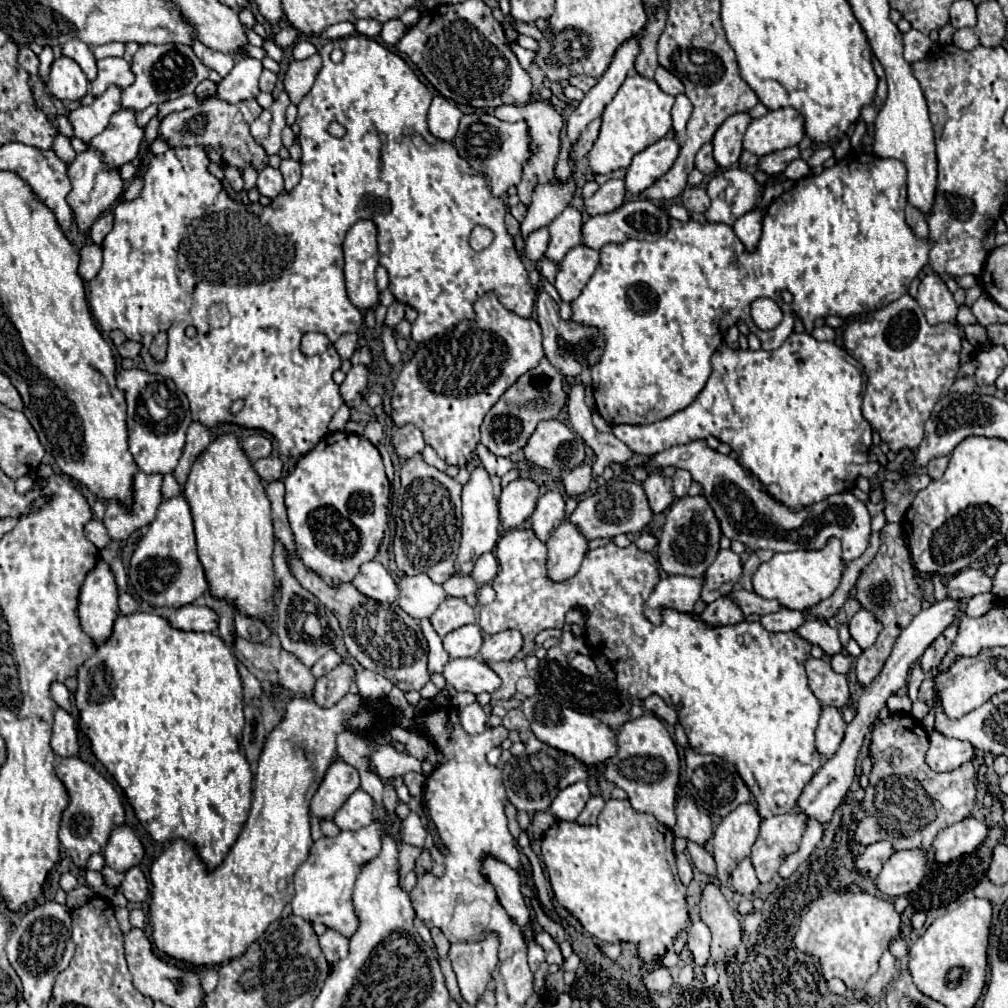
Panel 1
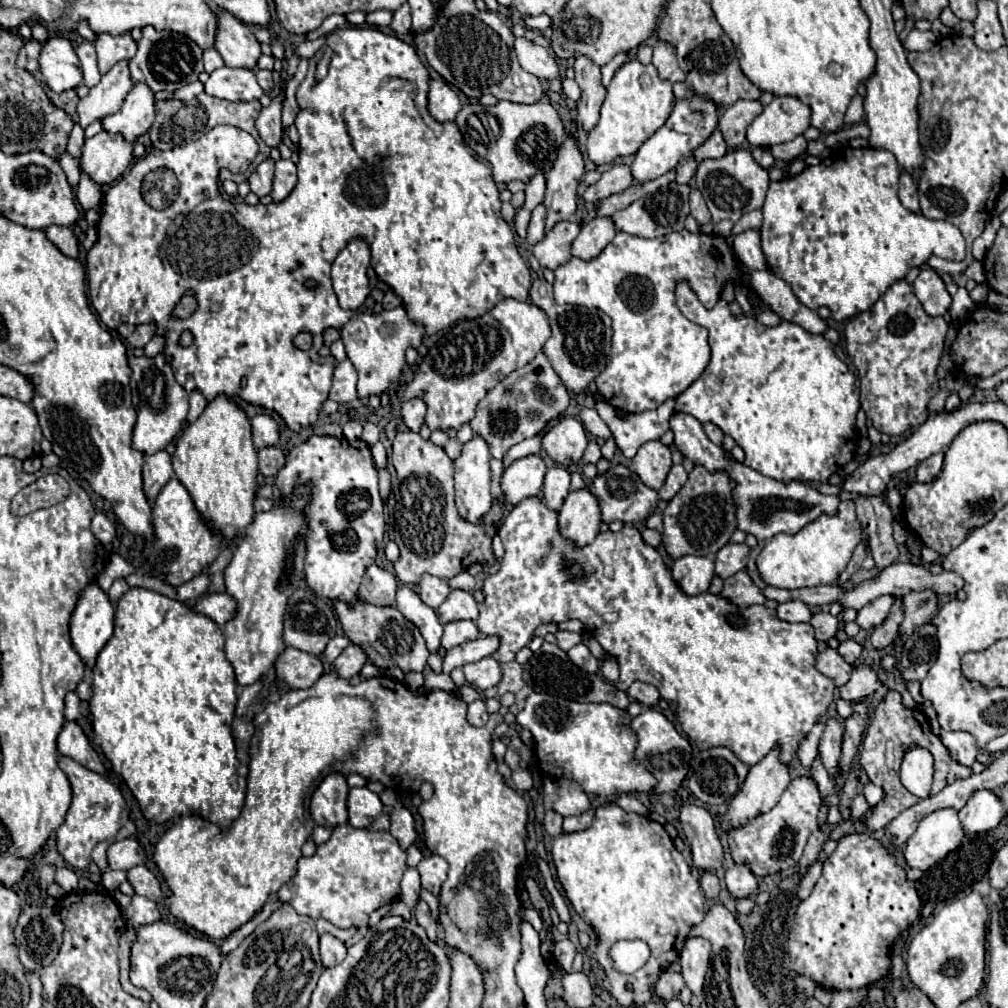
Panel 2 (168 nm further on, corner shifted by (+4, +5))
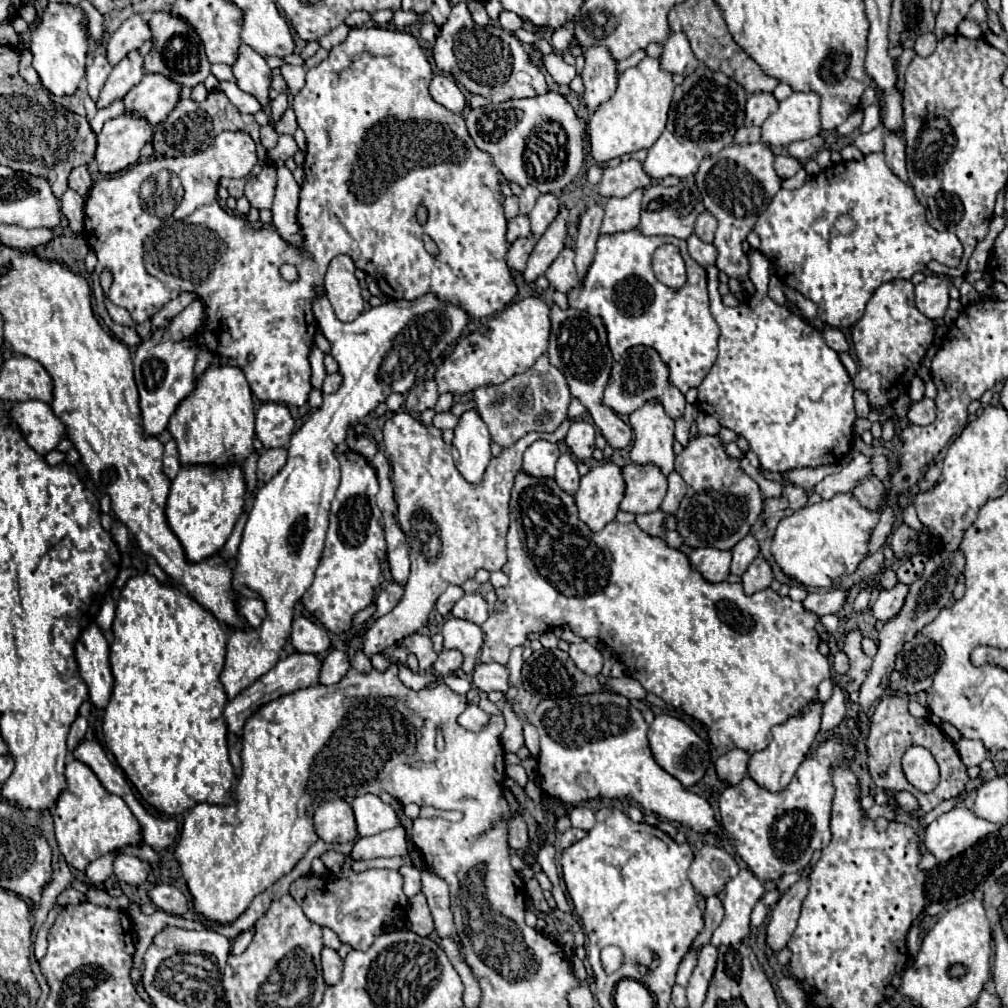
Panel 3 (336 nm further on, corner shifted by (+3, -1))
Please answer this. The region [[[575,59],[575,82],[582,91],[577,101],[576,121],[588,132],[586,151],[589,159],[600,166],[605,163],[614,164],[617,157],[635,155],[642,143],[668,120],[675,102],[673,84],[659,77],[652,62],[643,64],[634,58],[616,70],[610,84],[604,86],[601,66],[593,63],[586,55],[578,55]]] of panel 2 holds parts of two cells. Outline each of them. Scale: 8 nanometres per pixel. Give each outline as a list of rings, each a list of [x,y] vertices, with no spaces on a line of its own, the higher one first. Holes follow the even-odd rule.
[[[586,55],[575,57],[573,69],[575,82],[580,86],[580,99],[577,101],[577,124],[585,132],[590,132],[600,118],[600,110],[607,94],[607,86],[602,83],[601,66],[592,62]]]
[[[634,58],[624,63],[608,84],[600,118],[588,132],[586,151],[589,159],[600,166],[614,164],[617,157],[635,155],[642,143],[666,123],[674,102],[673,84],[659,77],[652,62],[643,64]]]

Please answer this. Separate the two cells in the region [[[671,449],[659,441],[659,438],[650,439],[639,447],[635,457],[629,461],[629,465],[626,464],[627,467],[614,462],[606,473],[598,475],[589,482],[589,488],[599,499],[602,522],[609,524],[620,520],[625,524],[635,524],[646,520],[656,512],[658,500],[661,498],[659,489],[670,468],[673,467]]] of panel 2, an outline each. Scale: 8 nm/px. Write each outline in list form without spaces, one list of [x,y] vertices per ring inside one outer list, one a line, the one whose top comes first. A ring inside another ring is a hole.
[[[659,438],[650,439],[639,447],[629,465],[636,470],[644,485],[657,490],[662,487],[670,468],[673,467],[671,449],[659,441]]]
[[[614,462],[606,473],[598,475],[589,482],[589,488],[598,496],[604,523],[609,524],[612,521],[620,520],[625,524],[635,524],[635,522],[646,520],[656,512],[658,500],[661,498],[659,490],[644,485],[636,470],[633,470],[630,465],[626,465],[627,467],[624,467],[624,465]]]

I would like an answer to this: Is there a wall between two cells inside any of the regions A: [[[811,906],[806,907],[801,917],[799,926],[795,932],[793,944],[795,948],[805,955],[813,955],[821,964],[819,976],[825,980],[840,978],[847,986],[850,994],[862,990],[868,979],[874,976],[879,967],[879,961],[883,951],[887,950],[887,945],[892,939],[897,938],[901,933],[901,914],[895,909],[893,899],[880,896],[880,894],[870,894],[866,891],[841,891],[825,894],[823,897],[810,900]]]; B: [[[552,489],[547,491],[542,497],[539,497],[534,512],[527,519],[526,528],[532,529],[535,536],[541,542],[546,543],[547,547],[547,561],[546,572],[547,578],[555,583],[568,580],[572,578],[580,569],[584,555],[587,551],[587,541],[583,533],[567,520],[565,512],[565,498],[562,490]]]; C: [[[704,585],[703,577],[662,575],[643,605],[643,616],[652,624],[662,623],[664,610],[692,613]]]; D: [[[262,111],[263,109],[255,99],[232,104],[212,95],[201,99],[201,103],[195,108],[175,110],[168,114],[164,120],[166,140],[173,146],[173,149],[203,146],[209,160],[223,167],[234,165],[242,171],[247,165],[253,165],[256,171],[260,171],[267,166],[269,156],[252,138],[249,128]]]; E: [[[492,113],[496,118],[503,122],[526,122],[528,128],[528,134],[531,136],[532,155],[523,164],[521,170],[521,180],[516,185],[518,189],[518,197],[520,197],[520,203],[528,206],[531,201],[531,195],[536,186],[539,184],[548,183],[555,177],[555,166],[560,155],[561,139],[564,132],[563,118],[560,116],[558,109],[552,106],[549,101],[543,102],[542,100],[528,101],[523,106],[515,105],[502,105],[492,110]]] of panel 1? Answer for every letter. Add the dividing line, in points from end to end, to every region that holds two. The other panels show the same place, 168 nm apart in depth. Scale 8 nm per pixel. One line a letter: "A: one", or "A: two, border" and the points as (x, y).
A: one
B: two, border (565, 517), (556, 526), (546, 542)
C: one
D: one
E: one

